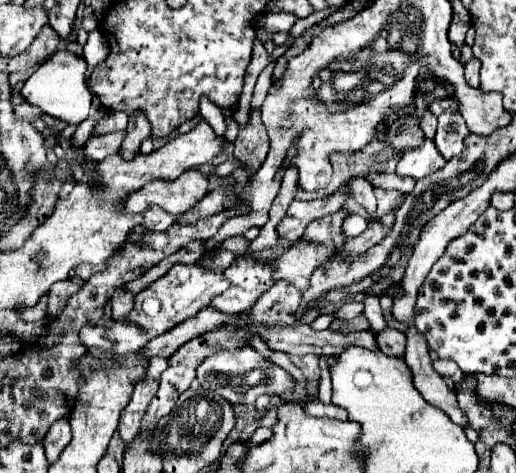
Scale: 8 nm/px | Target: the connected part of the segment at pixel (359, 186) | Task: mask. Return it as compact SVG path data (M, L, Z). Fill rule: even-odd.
M353 178L351 184L349 184L349 188L351 188L351 194L353 194L355 202L359 202L367 212L373 214L375 208L377 208L373 186L367 180L363 180L363 178Z

